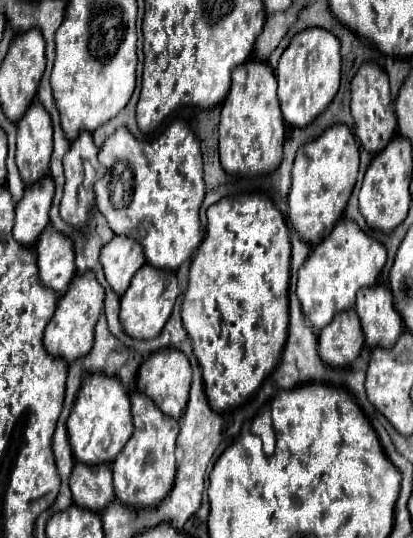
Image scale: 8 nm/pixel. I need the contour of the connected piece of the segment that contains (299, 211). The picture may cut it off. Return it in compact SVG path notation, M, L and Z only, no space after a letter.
M333 125L325 129L317 139L299 147L289 191L289 219L293 219L293 227L297 227L297 235L305 243L317 245L321 239L325 239L325 235L329 235L335 221L343 215L357 173L359 145L347 125Z

